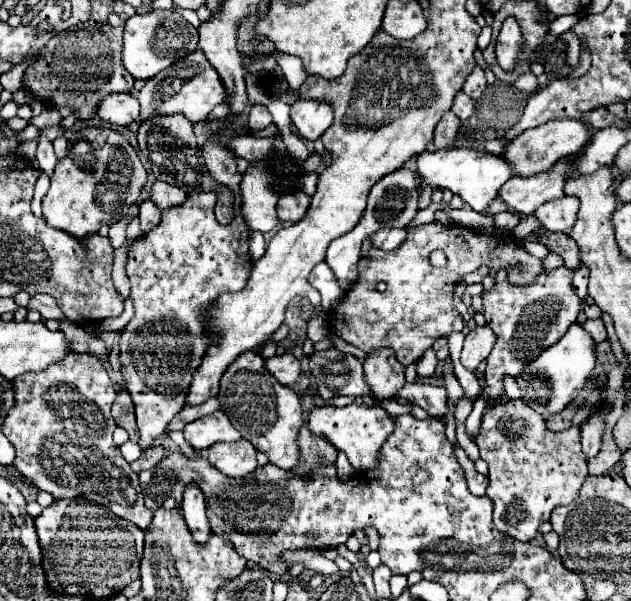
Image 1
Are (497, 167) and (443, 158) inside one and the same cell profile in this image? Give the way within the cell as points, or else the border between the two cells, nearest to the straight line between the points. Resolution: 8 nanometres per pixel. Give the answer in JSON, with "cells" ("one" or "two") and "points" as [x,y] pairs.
{"cells":"one","points":[[470,174]]}

